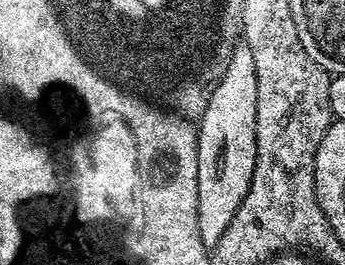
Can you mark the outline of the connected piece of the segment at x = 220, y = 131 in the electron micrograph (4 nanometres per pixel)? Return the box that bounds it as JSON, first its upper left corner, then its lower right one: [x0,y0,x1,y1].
[197,41,256,249]

